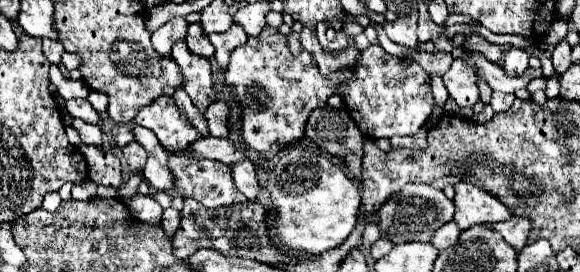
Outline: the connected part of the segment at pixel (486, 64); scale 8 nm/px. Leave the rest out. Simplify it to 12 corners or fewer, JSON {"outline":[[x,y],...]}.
{"outline":[[463,50],[491,86],[491,90],[515,92],[533,78],[541,68],[527,68],[519,76],[507,76],[501,64],[489,62],[483,54]]}

